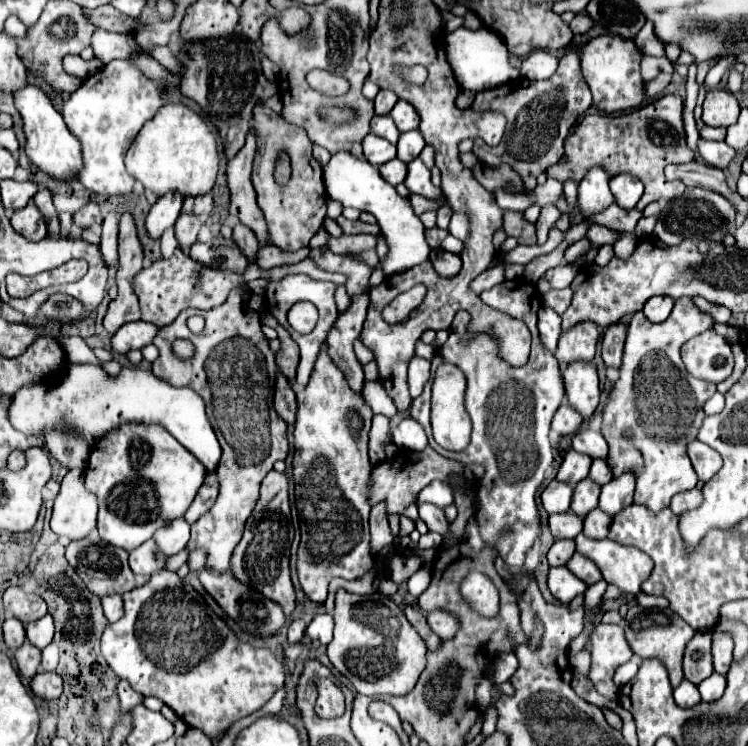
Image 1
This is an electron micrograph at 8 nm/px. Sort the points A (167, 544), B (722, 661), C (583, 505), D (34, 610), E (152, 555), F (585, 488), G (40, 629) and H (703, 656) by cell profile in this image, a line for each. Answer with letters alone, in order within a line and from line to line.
A
B
C F
D
E
G
H

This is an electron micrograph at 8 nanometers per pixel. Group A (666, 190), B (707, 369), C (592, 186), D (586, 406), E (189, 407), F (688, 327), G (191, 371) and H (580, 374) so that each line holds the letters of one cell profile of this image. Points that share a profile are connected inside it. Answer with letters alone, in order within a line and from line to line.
A
B
C
D H
E
F
G

